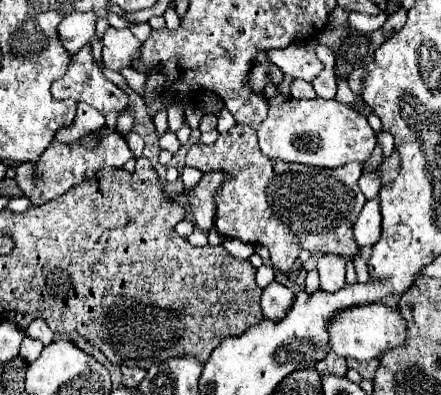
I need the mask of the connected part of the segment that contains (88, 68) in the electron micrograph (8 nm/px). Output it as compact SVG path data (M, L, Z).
M84 44L84 48L72 56L64 78L52 84L52 96L57 100L72 98L76 102L86 102L102 114L110 110L124 110L128 96L104 78L90 52L90 44Z

